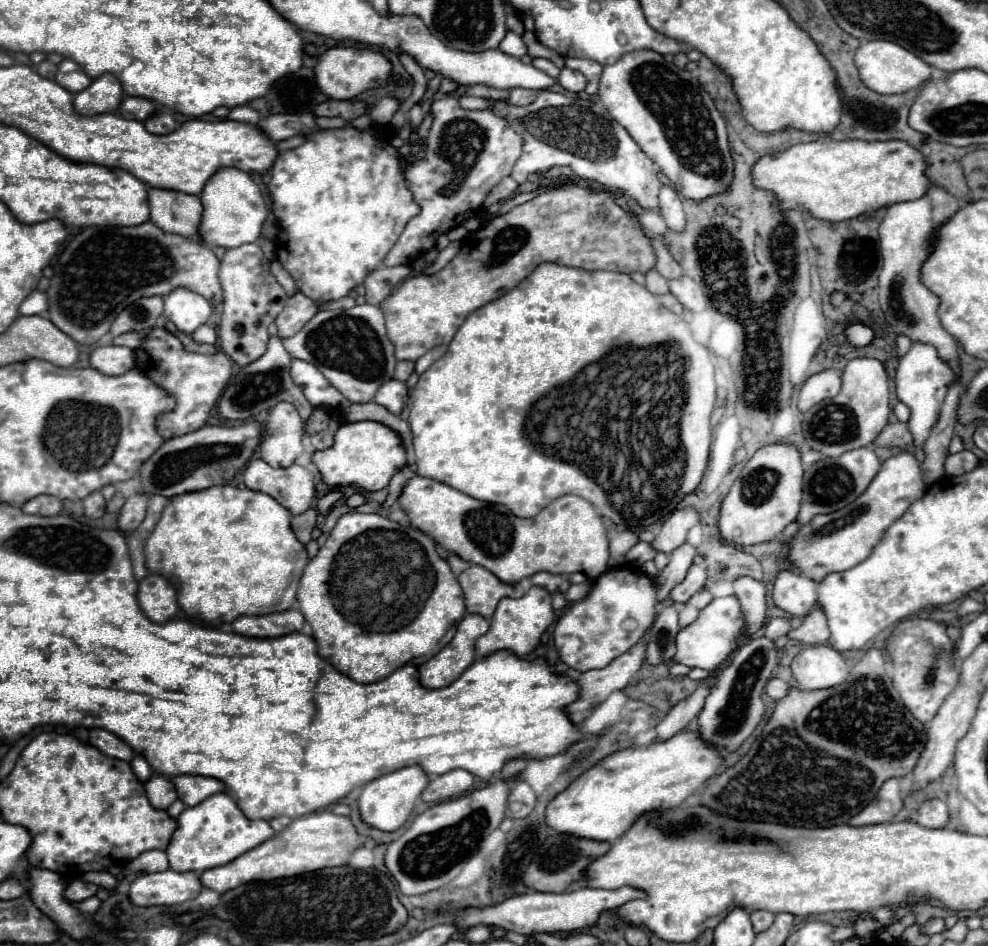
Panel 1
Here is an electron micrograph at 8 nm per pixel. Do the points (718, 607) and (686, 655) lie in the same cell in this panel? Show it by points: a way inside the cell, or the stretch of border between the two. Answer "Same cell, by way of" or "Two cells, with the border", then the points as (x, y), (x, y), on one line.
Same cell, by way of (703, 633)

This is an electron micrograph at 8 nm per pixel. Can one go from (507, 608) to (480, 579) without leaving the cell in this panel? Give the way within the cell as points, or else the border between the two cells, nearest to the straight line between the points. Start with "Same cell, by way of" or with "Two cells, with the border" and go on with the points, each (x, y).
Two cells, with the border (490, 620), (492, 619), (493, 614), (497, 609), (497, 604), (499, 604), (499, 602), (503, 598), (517, 599), (522, 598), (525, 594)

